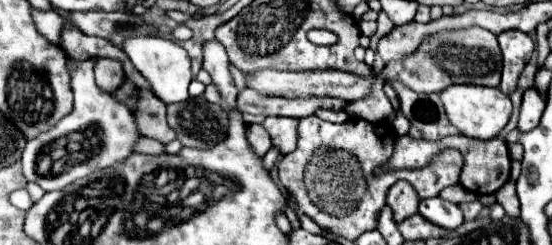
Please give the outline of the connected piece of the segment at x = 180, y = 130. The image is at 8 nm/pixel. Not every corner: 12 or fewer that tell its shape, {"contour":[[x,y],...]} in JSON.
{"contour":[[205,97],[167,105],[185,147],[227,137],[227,113]]}

